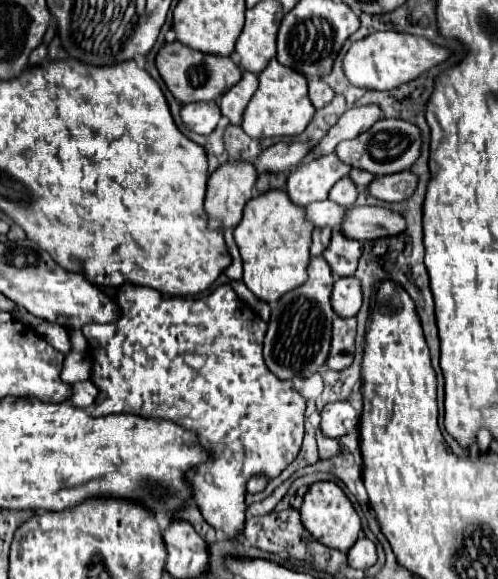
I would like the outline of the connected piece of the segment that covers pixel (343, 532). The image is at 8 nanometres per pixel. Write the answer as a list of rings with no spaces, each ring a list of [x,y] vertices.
[[[315,482],[309,492],[303,498],[303,506],[299,508],[303,526],[325,546],[347,552],[361,532],[361,520],[351,504],[351,500],[345,496],[345,492],[335,482]]]

